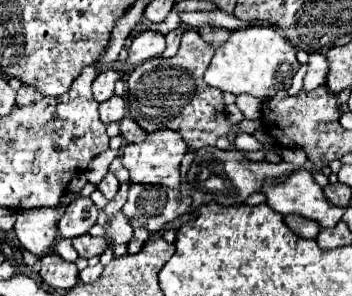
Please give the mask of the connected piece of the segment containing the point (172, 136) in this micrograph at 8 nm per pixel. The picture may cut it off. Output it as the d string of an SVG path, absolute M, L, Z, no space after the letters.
M158 130L146 136L142 144L128 144L122 148L124 168L130 172L130 182L134 184L160 184L168 188L180 186L180 162L188 152L186 142L180 134L172 130Z

